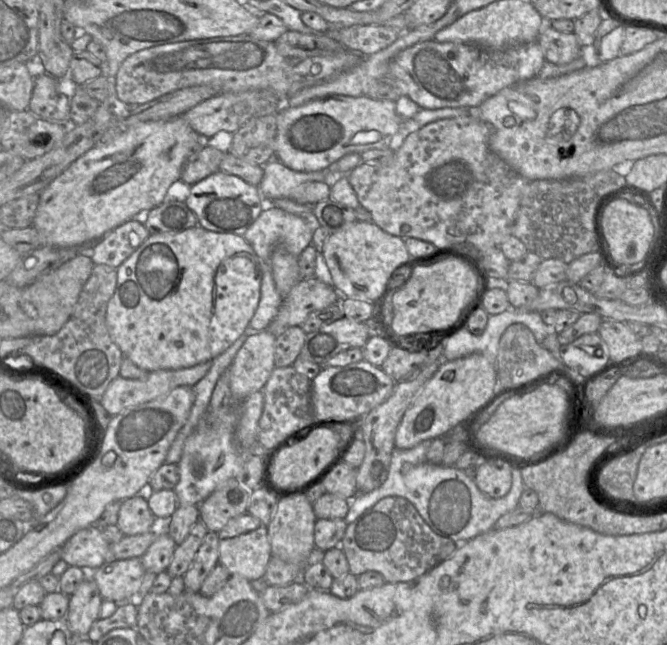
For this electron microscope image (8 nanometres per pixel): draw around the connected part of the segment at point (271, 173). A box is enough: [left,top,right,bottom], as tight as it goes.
[259,158,334,202]

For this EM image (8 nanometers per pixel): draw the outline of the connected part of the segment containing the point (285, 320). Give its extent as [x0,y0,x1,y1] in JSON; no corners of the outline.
[266,277,340,337]

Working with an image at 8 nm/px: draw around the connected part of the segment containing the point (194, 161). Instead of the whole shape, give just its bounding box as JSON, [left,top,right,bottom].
[181,146,225,185]

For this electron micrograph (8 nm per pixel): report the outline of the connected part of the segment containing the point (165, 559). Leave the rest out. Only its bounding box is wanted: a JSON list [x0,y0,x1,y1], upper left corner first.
[140,527,177,574]

